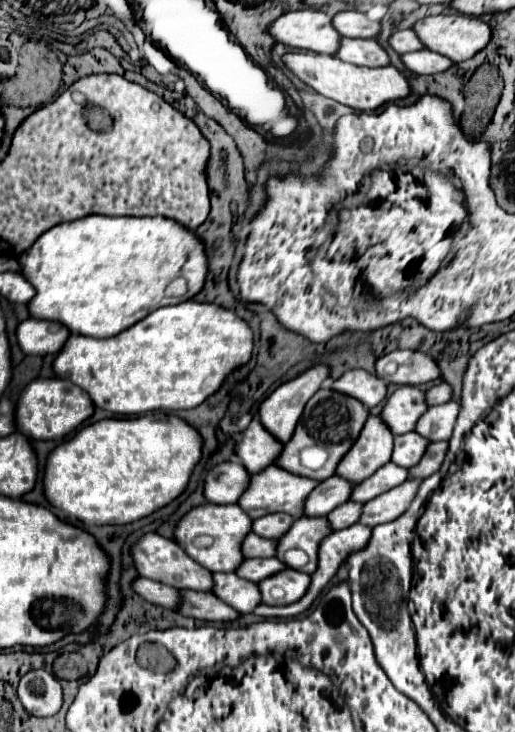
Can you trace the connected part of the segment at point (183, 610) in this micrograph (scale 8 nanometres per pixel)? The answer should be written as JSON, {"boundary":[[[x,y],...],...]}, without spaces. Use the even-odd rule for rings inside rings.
{"boundary":[[[185,591],[179,613],[203,621],[235,621],[241,615],[237,609],[217,599],[217,595],[203,591]]]}

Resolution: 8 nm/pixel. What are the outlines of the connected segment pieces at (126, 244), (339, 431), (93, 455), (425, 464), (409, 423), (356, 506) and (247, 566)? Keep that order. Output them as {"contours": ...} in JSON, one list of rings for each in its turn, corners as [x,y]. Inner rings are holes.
{"contours":[[[[89,215],[71,223],[61,223],[47,233],[43,233],[33,247],[19,257],[23,265],[23,277],[35,287],[37,295],[29,301],[29,313],[37,319],[59,321],[69,327],[69,331],[87,335],[87,337],[115,337],[121,331],[129,329],[149,313],[159,307],[177,305],[195,297],[207,275],[207,255],[203,239],[167,217],[101,217]],[[183,277],[187,281],[185,297],[167,297],[167,285]]],[[[319,389],[311,399],[309,403],[305,405],[305,411],[297,423],[297,429],[295,429],[295,435],[289,443],[285,443],[285,449],[283,453],[279,455],[277,459],[277,465],[295,473],[295,475],[303,475],[303,477],[311,477],[311,479],[317,479],[317,481],[325,481],[329,477],[335,475],[335,469],[339,465],[339,461],[343,459],[343,455],[353,447],[353,443],[357,441],[365,421],[367,421],[367,415],[369,415],[369,409],[365,409],[365,405],[361,405],[359,401],[355,401],[353,397],[345,397],[345,393],[337,393],[333,389]],[[329,431],[331,431],[331,445],[329,445]],[[309,445],[321,445],[321,447],[329,447],[329,461],[317,469],[317,471],[311,471],[307,467],[301,465],[299,461],[299,451],[303,447],[309,447]]],[[[171,413],[103,419],[83,427],[47,459],[45,495],[49,503],[85,525],[125,525],[175,501],[201,461],[203,437]]],[[[437,441],[437,443],[431,443],[423,455],[423,459],[413,467],[409,469],[409,477],[429,477],[433,473],[437,473],[437,469],[441,467],[443,459],[445,459],[445,449],[449,447],[447,441]]],[[[399,387],[387,397],[381,419],[395,435],[403,435],[415,429],[417,419],[425,413],[425,409],[429,409],[429,405],[425,405],[425,391],[419,387]]],[[[347,501],[343,505],[339,505],[337,509],[333,509],[327,519],[331,521],[333,529],[343,529],[343,527],[349,527],[353,525],[355,521],[359,521],[361,517],[361,503],[357,501]]],[[[271,557],[271,559],[247,559],[237,569],[237,575],[243,577],[243,579],[249,579],[249,581],[263,581],[263,579],[267,579],[271,575],[277,575],[283,569],[287,569],[287,565],[277,557]]]]}

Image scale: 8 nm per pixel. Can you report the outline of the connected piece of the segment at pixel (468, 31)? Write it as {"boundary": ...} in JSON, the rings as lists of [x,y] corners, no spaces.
{"boundary":[[[455,13],[425,17],[425,19],[421,19],[415,25],[415,31],[417,31],[419,39],[425,43],[427,49],[441,53],[441,55],[453,59],[455,63],[461,63],[461,61],[471,59],[475,53],[483,51],[487,47],[487,43],[491,41],[491,27],[489,27],[489,23],[485,23],[479,17],[455,15]]]}

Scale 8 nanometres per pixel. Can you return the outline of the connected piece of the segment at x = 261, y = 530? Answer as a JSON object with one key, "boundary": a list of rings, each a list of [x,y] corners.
{"boundary":[[[271,513],[253,521],[253,531],[267,539],[279,539],[293,525],[293,517],[287,513]]]}

